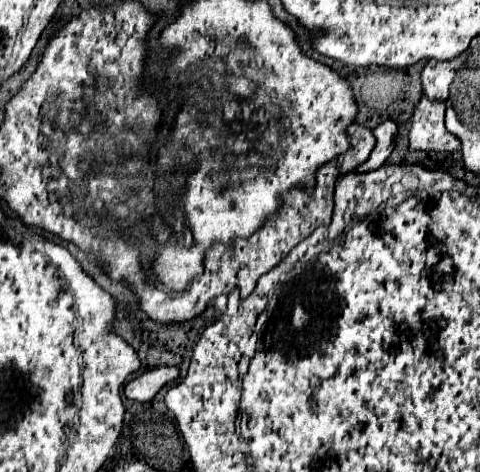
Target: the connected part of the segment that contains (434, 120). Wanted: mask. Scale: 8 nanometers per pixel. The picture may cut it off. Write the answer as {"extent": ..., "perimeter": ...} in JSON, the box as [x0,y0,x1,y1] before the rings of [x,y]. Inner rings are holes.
{"extent":[409,99,459,151],"perimeter":[[[421,99],[411,117],[409,129],[409,149],[425,151],[457,151],[459,141],[443,125],[445,105],[439,101]]]}

